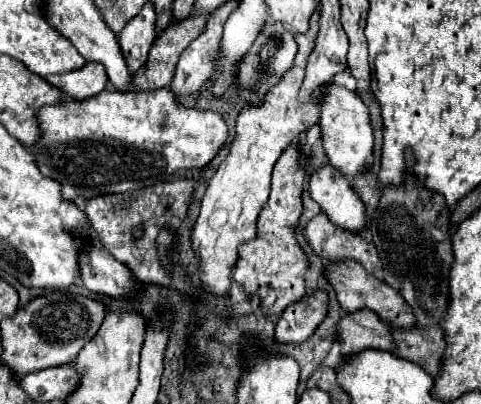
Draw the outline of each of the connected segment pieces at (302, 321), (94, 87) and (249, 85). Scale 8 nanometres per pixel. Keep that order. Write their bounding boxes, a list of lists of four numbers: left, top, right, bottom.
[[275,289,329,343],[45,63,109,101],[239,21,297,103]]

